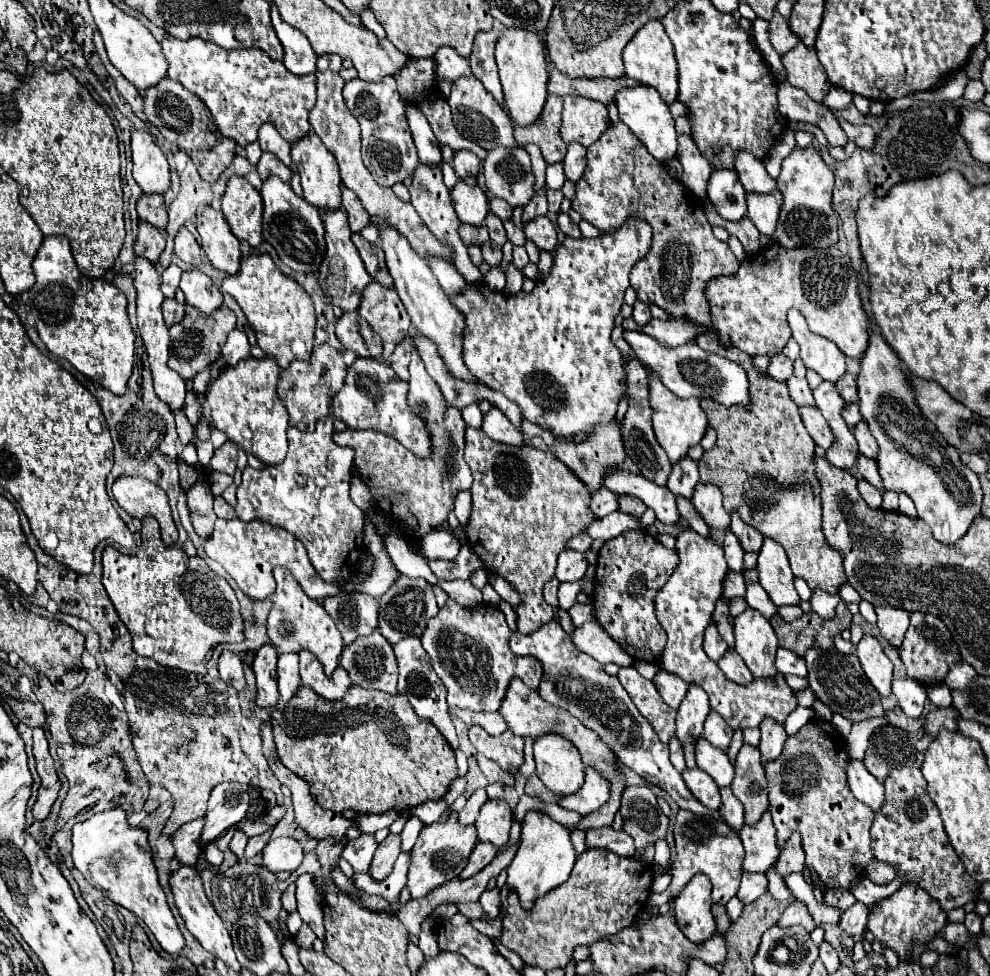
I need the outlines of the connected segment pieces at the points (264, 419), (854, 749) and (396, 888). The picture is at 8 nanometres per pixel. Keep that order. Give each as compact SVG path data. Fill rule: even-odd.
M273 357L245 359L235 367L227 367L207 387L205 399L211 409L213 425L223 431L245 453L251 453L267 465L277 465L287 455L287 425L289 415L277 397L279 365Z
M883 715L883 717L875 717L875 719L867 719L867 721L861 721L861 723L855 723L851 733L847 735L847 753L851 759L857 759L861 761L863 755L865 755L865 749L867 749L867 739L869 735L875 731L875 727L881 727L889 723L889 717Z
M401 852L397 861L395 861L395 867L392 872L385 878L385 881L377 881L377 895L381 895L383 899L389 901L393 913L399 909L397 905L397 895L405 887L405 881L407 881L407 867L409 867L409 852Z

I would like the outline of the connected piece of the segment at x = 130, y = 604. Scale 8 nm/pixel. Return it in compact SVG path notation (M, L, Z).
M145 517L141 527L141 549L135 555L121 555L111 545L103 551L103 587L115 605L121 621L133 637L133 649L141 657L151 657L161 665L171 665L191 673L203 673L207 657L217 643L243 641L243 621L239 601L229 583L219 577L201 557L189 557L183 549L165 545L155 517Z

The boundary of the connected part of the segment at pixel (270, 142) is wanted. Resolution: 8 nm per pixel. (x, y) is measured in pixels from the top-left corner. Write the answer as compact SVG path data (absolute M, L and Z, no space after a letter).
M265 123L261 129L259 129L259 145L263 151L269 151L269 153L275 153L287 167L291 167L295 171L295 163L291 159L291 143L287 143L271 123Z

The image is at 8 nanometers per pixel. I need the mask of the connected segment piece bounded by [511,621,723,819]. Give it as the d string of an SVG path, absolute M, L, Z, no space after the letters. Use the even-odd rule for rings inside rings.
M551 621L551 623L543 625L541 629L537 629L535 633L529 633L529 635L513 633L513 635L511 635L511 651L513 651L515 655L533 655L535 659L541 661L541 665L543 665L543 679L541 679L541 685L539 685L539 689L537 689L539 695L541 695L547 703L551 703L551 705L555 705L555 707L561 707L561 709L567 709L567 711L569 711L573 717L577 717L587 729L595 731L595 733L601 737L601 741L607 743L607 747L615 753L615 757L617 757L623 765L627 765L629 769L633 769L633 771L635 771L639 777L643 777L647 783L657 785L657 787L661 787L663 791L667 791L669 797L671 797L681 809L693 811L693 813L697 813L697 815L713 815L713 817L723 819L723 817L719 815L719 811L709 811L705 805L701 805L701 803L691 795L691 791L687 789L687 785L685 785L681 773L677 773L675 767L673 767L671 761L669 761L669 747L659 741L657 733L653 731L653 727L649 725L649 721L639 713L639 709L635 707L635 703L631 701L629 693L623 689L623 685L619 683L619 679L613 677L613 675L609 675L609 673L605 673L605 671L603 671L603 665L601 665L599 661L595 661L593 657L589 657L589 655L585 655L583 651L579 651L579 649L575 647L575 643L571 641L571 637L561 629L561 625L559 625L557 621Z

